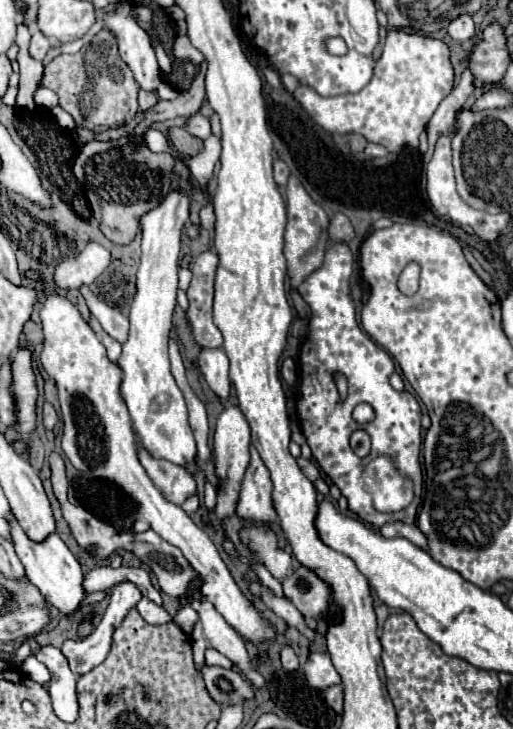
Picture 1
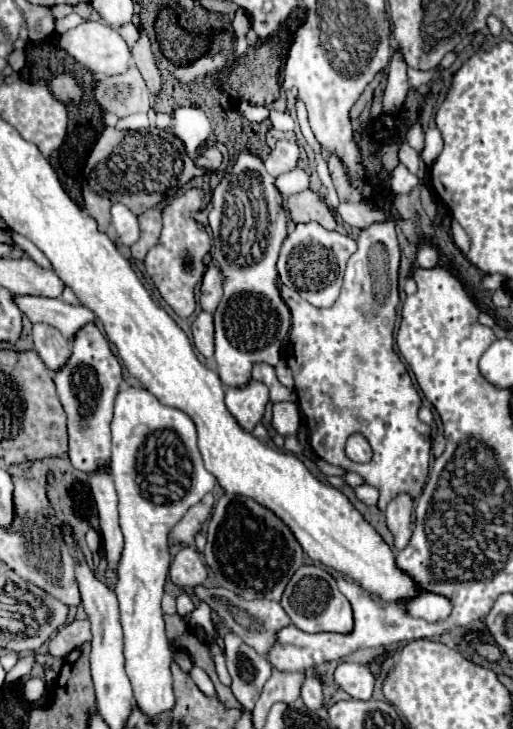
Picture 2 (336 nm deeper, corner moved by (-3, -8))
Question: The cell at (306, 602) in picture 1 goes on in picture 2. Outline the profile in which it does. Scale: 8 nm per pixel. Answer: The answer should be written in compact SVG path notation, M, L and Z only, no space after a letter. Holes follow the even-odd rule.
M302 565L286 585L282 595L282 607L286 609L292 623L306 631L306 633L320 633L320 631L334 631L334 633L348 633L352 631L352 609L346 597L338 591L338 585L332 575L324 569L314 565Z

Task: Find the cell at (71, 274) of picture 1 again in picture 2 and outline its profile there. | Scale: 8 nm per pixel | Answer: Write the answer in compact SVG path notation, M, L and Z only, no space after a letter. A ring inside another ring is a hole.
M122 203L112 207L112 227L116 231L116 245L132 245L138 241L138 221L136 215Z

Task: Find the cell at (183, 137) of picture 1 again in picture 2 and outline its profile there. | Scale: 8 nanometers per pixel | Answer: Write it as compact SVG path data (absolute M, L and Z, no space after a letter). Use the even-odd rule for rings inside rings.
M140 31L140 39L132 51L132 57L134 57L134 63L136 67L140 69L144 81L146 81L146 87L152 95L158 95L160 93L160 71L154 63L154 55L150 51L150 41L148 37Z

